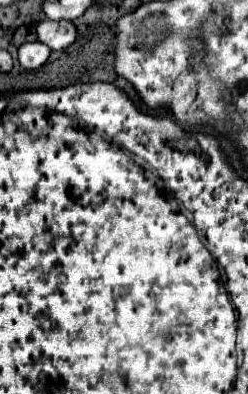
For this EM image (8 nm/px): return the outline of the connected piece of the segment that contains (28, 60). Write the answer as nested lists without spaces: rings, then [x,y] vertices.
[[[40,41],[34,43],[24,43],[18,49],[18,61],[24,69],[38,69],[40,65],[44,65],[50,57],[50,49],[44,47]]]

